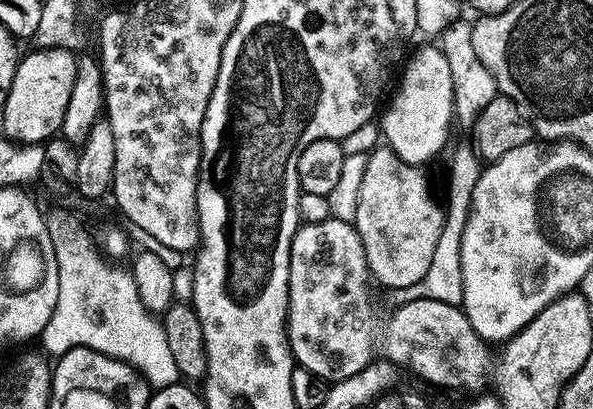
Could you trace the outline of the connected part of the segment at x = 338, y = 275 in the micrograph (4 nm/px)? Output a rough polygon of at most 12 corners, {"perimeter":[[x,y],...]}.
{"perimeter":[[353,223],[292,238],[288,347],[329,384],[372,353],[368,261]]}

